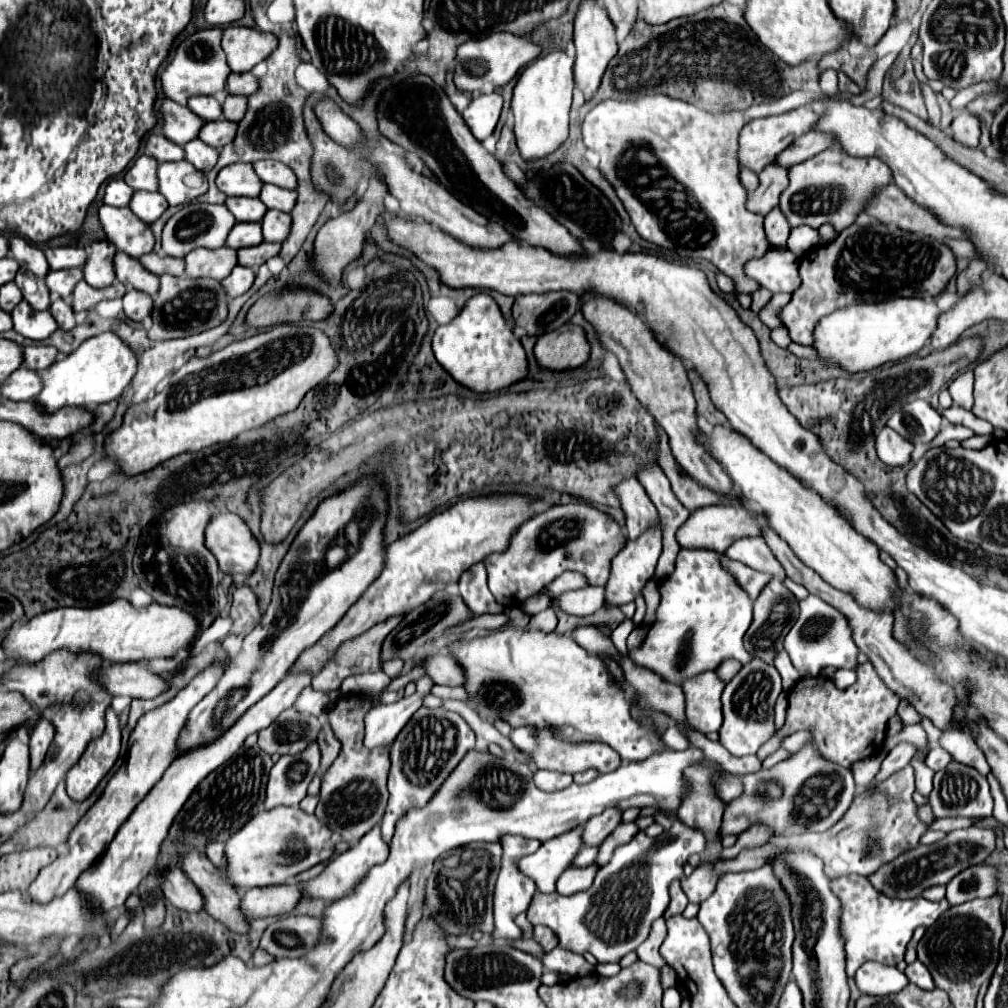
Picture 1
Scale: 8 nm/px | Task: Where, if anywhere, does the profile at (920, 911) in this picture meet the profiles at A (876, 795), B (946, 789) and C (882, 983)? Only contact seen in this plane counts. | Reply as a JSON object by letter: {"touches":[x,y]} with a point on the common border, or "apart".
{"A":{"touches":[848,875]},"B":"apart","C":{"touches":[872,960]}}

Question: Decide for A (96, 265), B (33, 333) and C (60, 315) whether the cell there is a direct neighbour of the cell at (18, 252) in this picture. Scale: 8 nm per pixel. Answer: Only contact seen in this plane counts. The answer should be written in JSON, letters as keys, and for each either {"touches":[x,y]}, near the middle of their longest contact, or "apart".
{"A":"apart","B":"apart","C":"apart"}

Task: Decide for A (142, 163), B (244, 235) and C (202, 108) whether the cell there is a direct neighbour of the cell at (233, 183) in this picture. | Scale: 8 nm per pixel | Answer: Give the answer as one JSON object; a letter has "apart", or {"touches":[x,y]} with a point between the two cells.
{"A":"apart","B":"apart","C":"apart"}

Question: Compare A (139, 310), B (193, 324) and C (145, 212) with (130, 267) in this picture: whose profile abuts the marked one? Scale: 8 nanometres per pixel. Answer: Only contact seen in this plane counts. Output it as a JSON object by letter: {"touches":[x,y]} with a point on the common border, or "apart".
{"A":{"touches":[141,291]},"B":{"touches":[158,287]},"C":"apart"}

